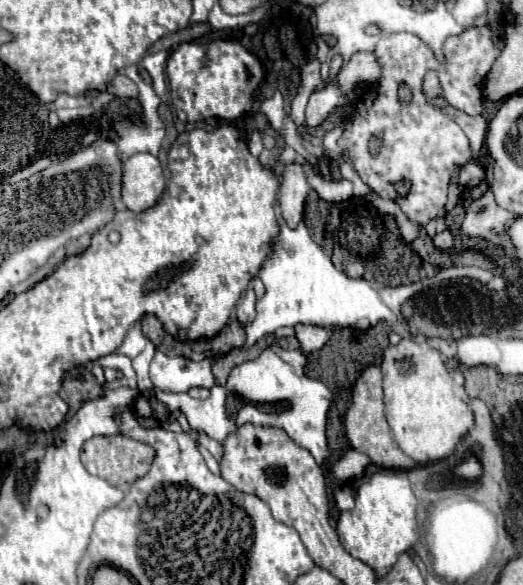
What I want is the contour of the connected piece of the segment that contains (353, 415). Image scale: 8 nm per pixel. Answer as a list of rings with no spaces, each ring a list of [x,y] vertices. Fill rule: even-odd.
[[[368,366],[360,378],[356,380],[354,386],[354,396],[352,396],[352,406],[348,408],[346,416],[344,416],[344,426],[346,426],[346,434],[348,440],[352,442],[352,446],[358,452],[368,454],[368,458],[372,460],[372,464],[382,466],[382,468],[392,468],[392,470],[412,470],[416,466],[416,462],[412,458],[408,458],[408,454],[404,454],[390,432],[390,426],[386,422],[384,416],[384,402],[382,402],[382,372],[378,366]]]

